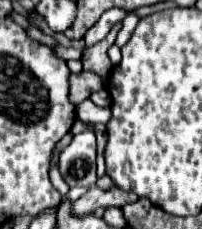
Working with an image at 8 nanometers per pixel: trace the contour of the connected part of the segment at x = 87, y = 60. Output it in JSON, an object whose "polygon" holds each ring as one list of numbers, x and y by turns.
{"polygon":[[118,22,102,42,98,42,98,44,94,44,92,48,86,48,86,50,84,50,82,64,84,64,86,70,92,70,92,72,96,72,96,74,100,74,100,76,108,76,108,72,110,72,110,68,112,68,112,62,110,62,110,58,108,58,106,52,108,52,108,48,114,44,120,28,122,28,122,22]]}

